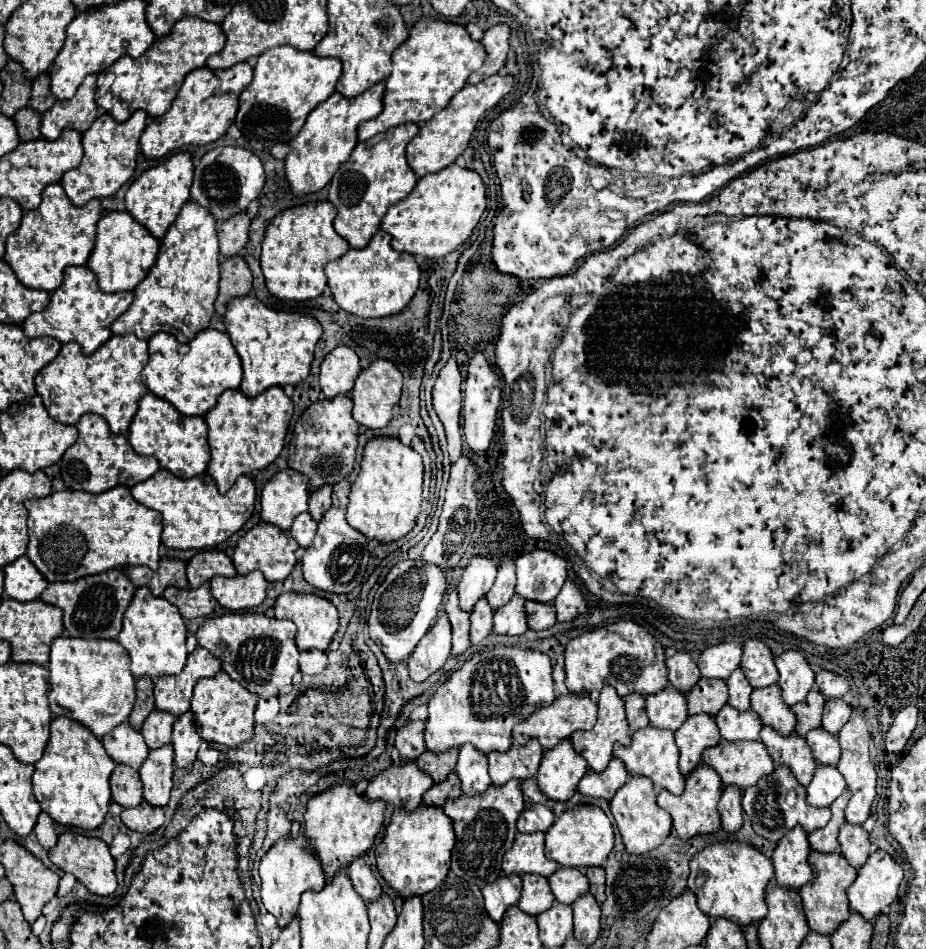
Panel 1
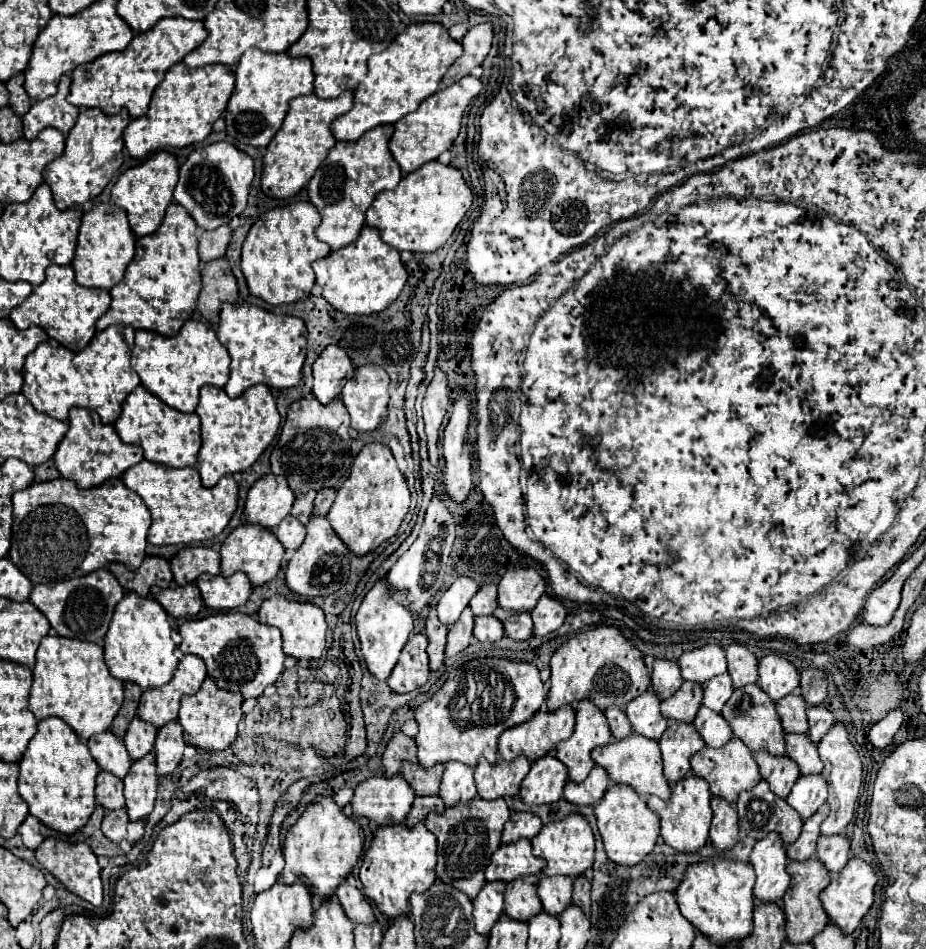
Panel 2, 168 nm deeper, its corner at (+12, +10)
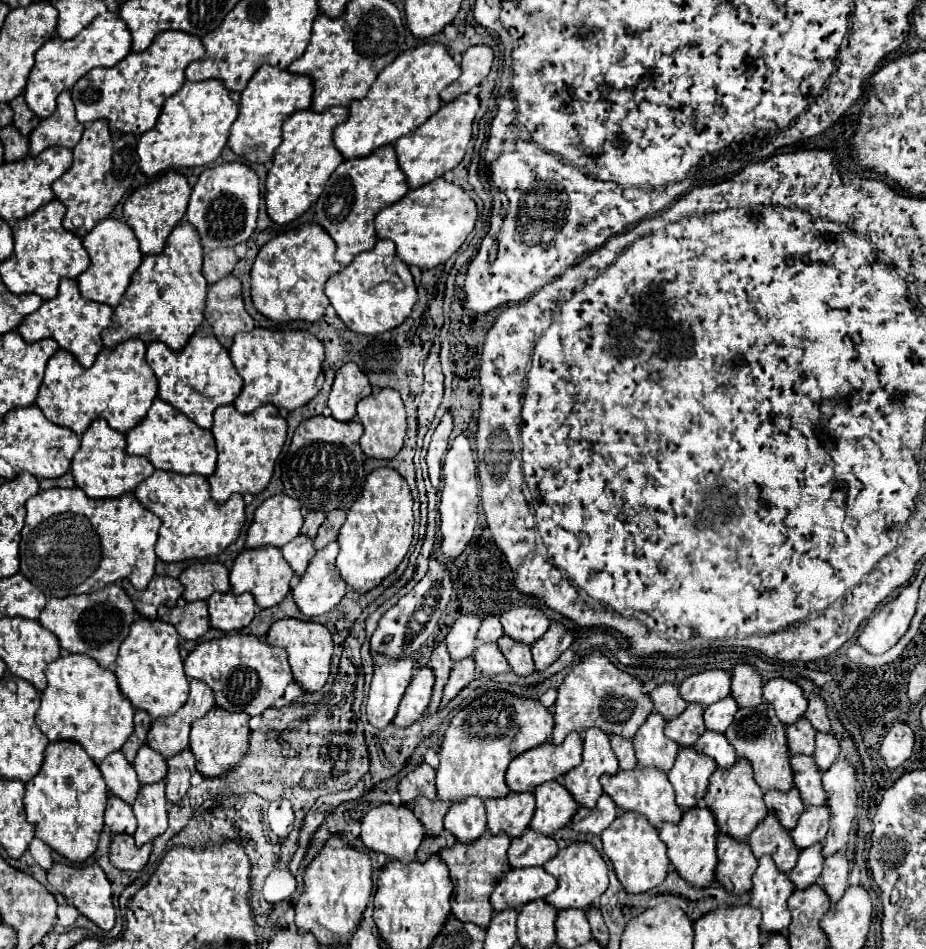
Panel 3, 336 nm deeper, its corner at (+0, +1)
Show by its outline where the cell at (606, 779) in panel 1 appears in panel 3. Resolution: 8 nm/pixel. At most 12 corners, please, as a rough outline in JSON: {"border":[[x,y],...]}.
{"border":[[608,794],[594,808],[580,806],[570,826],[576,832],[602,834],[616,818]]}

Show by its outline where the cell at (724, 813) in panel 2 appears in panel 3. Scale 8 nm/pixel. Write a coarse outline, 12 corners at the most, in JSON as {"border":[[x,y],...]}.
{"border":[[718,832],[716,878],[742,894],[758,866],[748,842]]}

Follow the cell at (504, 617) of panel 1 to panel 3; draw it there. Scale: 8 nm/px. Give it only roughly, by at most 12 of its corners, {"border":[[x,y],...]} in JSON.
{"border":[[496,642],[474,650],[476,666],[484,676],[510,668]]}

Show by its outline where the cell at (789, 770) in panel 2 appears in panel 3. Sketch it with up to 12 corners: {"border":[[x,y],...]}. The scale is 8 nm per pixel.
{"border":[[768,790],[768,812],[792,830],[804,812],[800,792]]}

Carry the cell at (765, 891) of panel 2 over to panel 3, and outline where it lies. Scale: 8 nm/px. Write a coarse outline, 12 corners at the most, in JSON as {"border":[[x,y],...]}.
{"border":[[762,856],[750,904],[764,932],[786,932],[794,884]]}

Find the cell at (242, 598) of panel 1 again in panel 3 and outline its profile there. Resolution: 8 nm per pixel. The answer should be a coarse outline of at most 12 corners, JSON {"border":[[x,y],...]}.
{"border":[[214,592],[210,626],[232,632],[256,614],[250,592]]}

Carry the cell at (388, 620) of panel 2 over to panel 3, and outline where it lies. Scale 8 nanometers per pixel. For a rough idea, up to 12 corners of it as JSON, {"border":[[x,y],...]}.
{"border":[[372,654],[366,718],[384,728],[410,684],[410,656]]}

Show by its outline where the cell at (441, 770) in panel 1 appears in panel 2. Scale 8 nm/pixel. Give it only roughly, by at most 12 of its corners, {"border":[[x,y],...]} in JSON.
{"border":[[402,765],[402,777],[418,797],[438,795],[442,765]]}

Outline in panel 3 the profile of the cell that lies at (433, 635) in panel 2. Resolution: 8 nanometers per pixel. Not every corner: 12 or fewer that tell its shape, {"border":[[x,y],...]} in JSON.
{"border":[[440,642],[430,658],[436,674],[430,712],[436,712],[442,690],[452,670],[446,642]]}

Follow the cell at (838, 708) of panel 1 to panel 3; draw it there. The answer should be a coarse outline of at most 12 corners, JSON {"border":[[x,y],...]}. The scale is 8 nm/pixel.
{"border":[[832,732],[816,734],[816,766],[824,772],[840,754]]}

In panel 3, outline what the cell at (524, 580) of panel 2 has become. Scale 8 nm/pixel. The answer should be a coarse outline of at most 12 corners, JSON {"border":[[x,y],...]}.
{"border":[[530,604],[502,614],[504,632],[526,644],[550,626],[540,608]]}

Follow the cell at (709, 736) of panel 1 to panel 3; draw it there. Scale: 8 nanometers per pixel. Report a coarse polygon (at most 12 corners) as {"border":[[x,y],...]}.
{"border":[[680,748],[668,772],[684,810],[702,802],[716,762]]}

